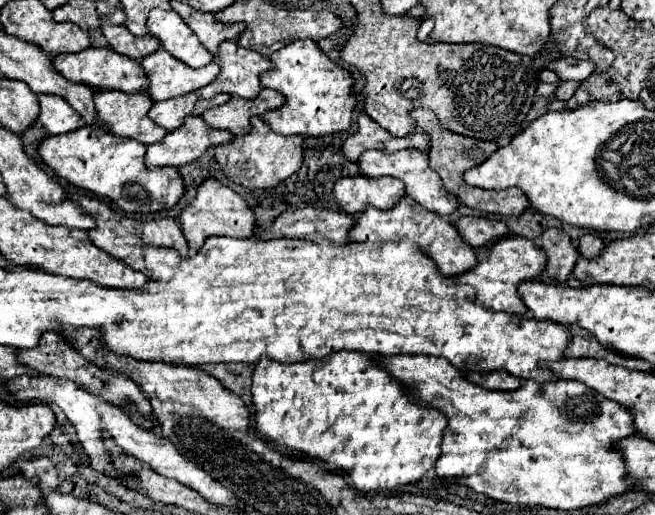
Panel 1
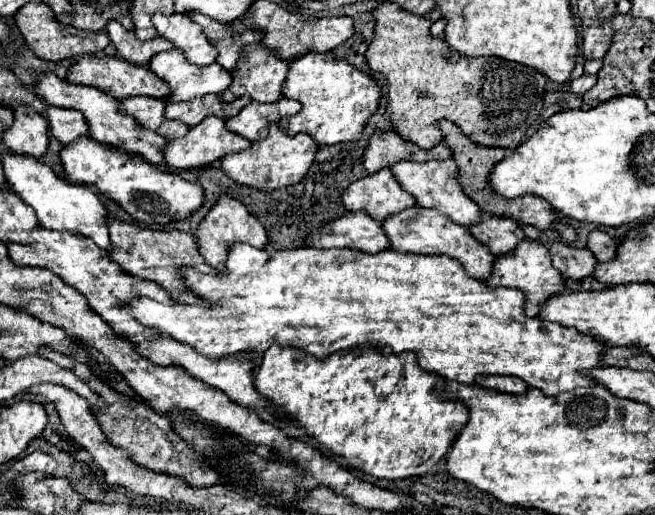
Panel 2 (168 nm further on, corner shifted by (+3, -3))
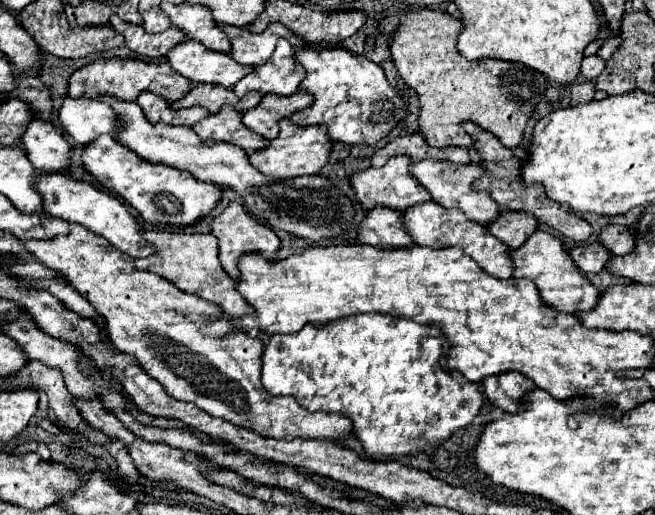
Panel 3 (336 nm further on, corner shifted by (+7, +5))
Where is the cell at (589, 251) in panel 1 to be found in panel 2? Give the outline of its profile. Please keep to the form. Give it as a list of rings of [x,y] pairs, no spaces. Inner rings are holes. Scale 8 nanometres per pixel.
[[[593,230],[591,234],[589,234],[589,242],[587,242],[587,248],[595,254],[595,258],[599,260],[599,262],[609,262],[613,256],[615,256],[615,252],[617,252],[617,240],[615,238],[611,238],[607,232],[603,232],[603,230]]]

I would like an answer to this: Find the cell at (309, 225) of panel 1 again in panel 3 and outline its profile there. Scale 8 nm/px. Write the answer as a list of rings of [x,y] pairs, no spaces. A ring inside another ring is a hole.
[[[373,208],[365,214],[357,228],[357,238],[355,242],[359,244],[373,244],[373,246],[383,246],[383,248],[401,248],[401,246],[411,246],[409,234],[405,234],[403,224],[401,224],[401,212],[393,212],[389,208]]]

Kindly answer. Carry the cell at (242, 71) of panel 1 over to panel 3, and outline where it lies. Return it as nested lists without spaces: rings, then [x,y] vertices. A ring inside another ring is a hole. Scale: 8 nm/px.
[[[279,38],[275,52],[265,64],[259,64],[253,68],[251,74],[241,78],[235,86],[233,92],[241,98],[249,90],[257,90],[263,94],[277,94],[277,96],[289,96],[299,90],[299,82],[305,76],[305,70],[295,64],[293,58],[293,46],[285,40]]]

